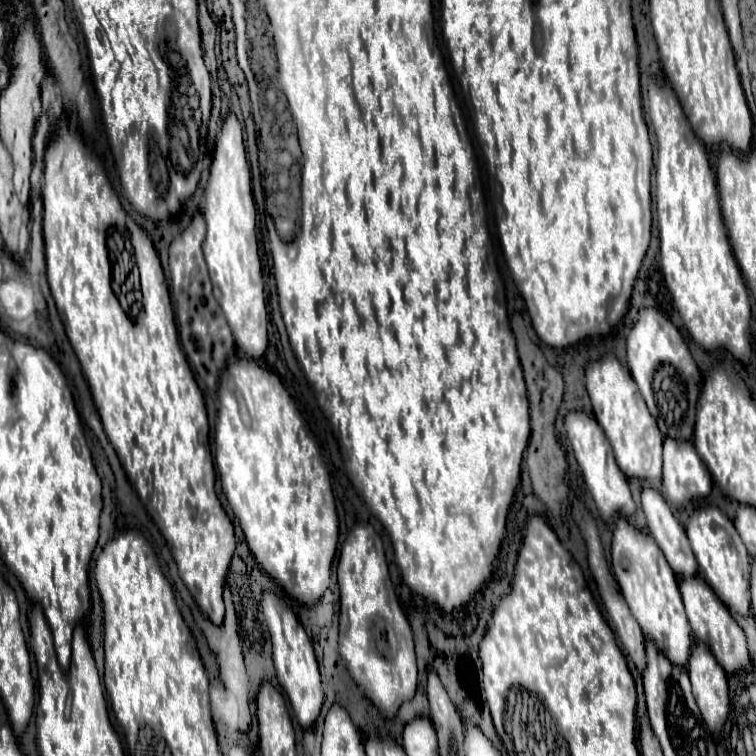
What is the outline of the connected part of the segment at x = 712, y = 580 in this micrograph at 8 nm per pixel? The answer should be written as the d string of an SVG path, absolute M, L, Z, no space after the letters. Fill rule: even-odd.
M705 506L699 508L691 514L687 526L685 526L687 538L691 542L695 560L699 564L699 574L701 578L713 588L717 598L731 610L741 616L749 614L749 554L745 544L741 542L733 522L715 506Z

